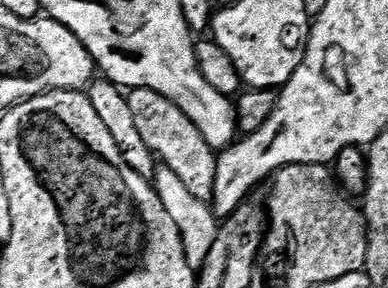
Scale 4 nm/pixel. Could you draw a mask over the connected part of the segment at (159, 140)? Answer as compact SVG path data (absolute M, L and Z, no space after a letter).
M133 89L127 98L135 126L150 152L159 158L163 168L178 175L178 180L190 191L190 195L194 195L194 199L211 202L218 153L210 147L210 143L206 143L206 139L202 139L202 131L198 131L198 127L186 119L183 111L170 103L170 99L158 95L158 91Z

